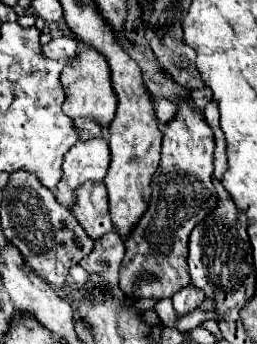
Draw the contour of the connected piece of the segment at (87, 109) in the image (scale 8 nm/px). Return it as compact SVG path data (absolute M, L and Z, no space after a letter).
M86 48L74 60L78 60L78 64L72 64L70 68L66 68L66 72L62 72L62 84L66 88L66 100L62 106L64 114L70 116L72 120L76 120L76 118L96 120L98 126L102 130L106 130L114 118L114 112L116 112L116 94L110 84L108 62L100 52L90 50L90 48Z

